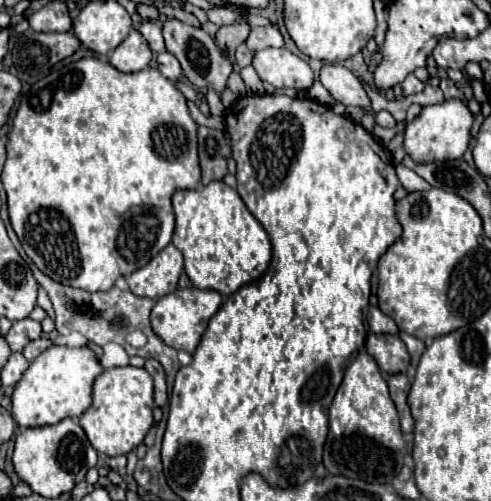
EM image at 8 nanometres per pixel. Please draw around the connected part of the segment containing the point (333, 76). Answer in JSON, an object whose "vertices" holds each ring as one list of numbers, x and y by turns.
{"vertices":[[338,63,322,65,318,81,336,101,342,101,344,105,360,105,370,111,370,99,350,69]]}

